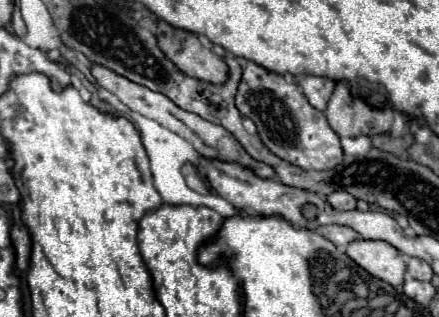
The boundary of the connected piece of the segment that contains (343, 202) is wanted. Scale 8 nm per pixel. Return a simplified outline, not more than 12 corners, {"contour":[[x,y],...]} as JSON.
{"contour":[[333,192],[327,202],[335,210],[355,210],[349,192]]}

